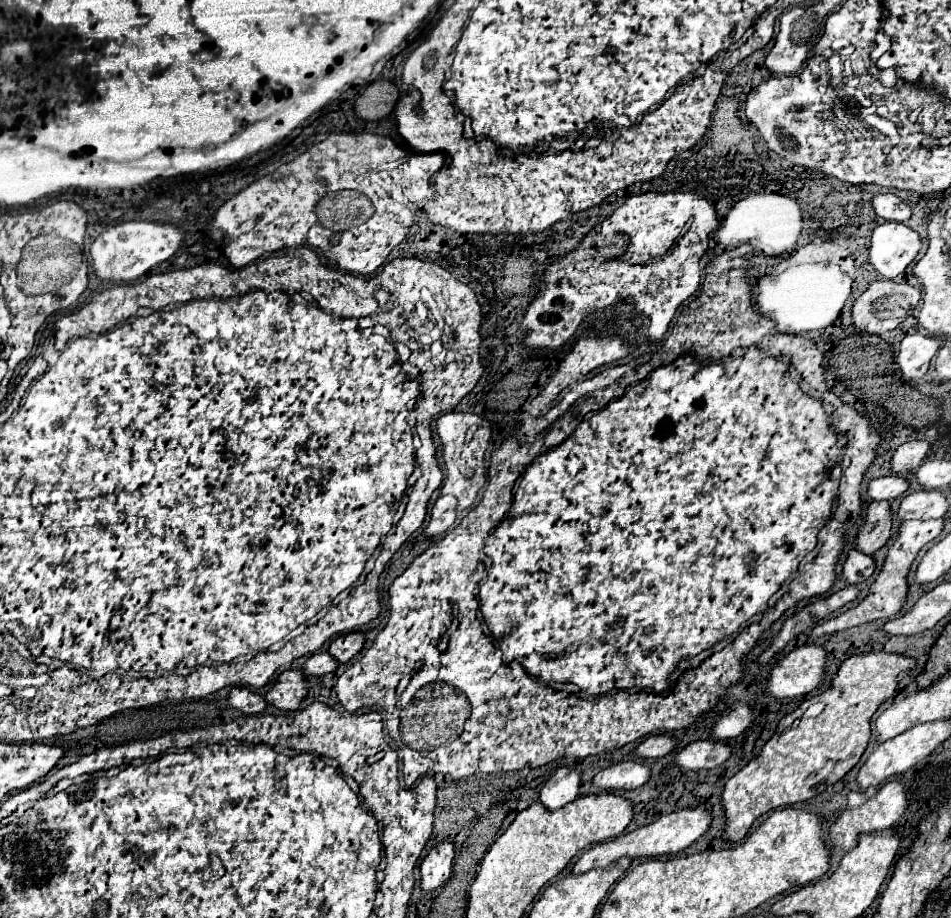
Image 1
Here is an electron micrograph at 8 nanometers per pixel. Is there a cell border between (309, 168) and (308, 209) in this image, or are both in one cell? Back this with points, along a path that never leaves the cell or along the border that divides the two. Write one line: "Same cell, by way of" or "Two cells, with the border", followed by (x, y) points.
Same cell, by way of (309, 189)

